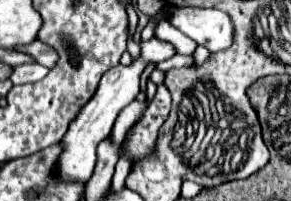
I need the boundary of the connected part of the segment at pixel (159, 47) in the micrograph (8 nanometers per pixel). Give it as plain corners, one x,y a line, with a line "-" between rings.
150,38
146,42
138,42
140,46
140,56
132,60
132,64
128,66
114,66
112,70
108,70
98,84
96,94
90,98
90,102
86,102
76,118
68,124
68,132
64,134
62,142
60,142
60,156
56,160
52,178
56,184
64,184
64,182
88,182
88,178
92,176
94,164
96,164
96,146
110,134
110,128
116,120
116,116
120,114
122,108
126,108
136,96
138,96
138,84
140,84
140,76
146,70
148,64
158,64
162,60
168,60
176,54
176,48
168,42
158,42
158,38

